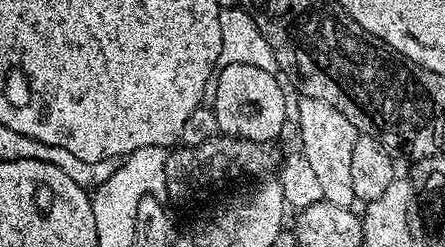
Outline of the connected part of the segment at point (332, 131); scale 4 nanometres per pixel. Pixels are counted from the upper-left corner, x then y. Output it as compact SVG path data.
M308 95L300 96L299 99L299 129L303 143L301 153L315 171L324 199L331 204L351 207L356 202L356 197L352 191L350 158L353 157L358 131L353 123L333 106Z

